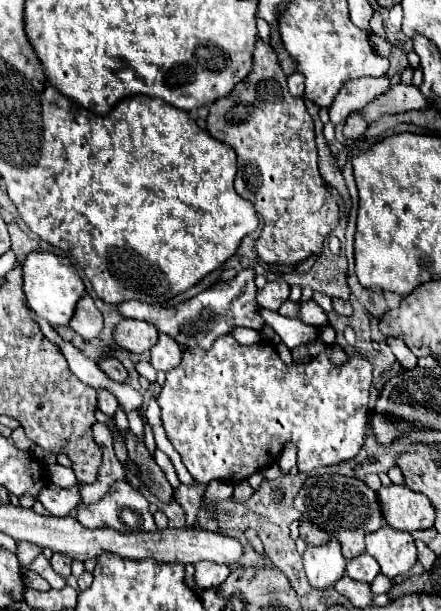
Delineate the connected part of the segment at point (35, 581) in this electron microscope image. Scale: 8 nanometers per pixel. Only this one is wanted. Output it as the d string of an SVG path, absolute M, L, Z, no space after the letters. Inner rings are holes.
M23 568L23 582L25 582L27 586L35 588L35 590L49 590L49 588L51 588L39 574L35 574L35 572L29 570L29 568Z

